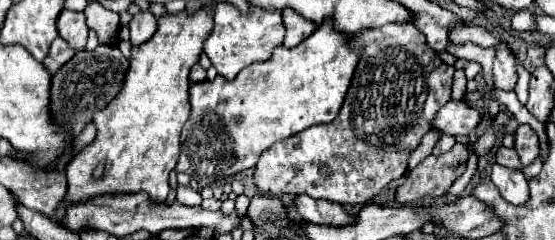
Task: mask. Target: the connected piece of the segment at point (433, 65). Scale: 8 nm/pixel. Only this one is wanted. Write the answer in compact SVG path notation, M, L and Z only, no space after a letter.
M390 23L390 25L384 25L384 27L378 27L378 29L368 29L368 31L362 31L358 33L354 39L352 39L352 45L356 49L362 51L362 57L360 57L360 63L358 63L358 69L356 69L356 75L352 79L352 85L348 89L348 95L346 95L346 101L344 101L344 107L340 109L340 115L332 121L332 123L324 123L324 125L312 125L308 127L306 131L298 133L296 137L288 137L288 139L282 139L278 143L274 143L272 147L268 147L268 151L264 151L260 155L260 161L256 165L256 175L254 175L254 181L260 189L260 193L266 193L266 195L300 195L300 193L306 193L314 199L328 199L332 203L338 203L338 205L364 205L364 203L370 203L390 181L394 179L400 179L404 173L406 173L406 165L408 165L408 157L410 153L420 145L420 139L428 133L428 121L434 119L436 111L450 101L450 93L452 93L452 75L454 75L454 67L452 65L446 65L440 61L440 57L436 55L436 51L432 51L424 39L424 33L418 31L412 23Z

